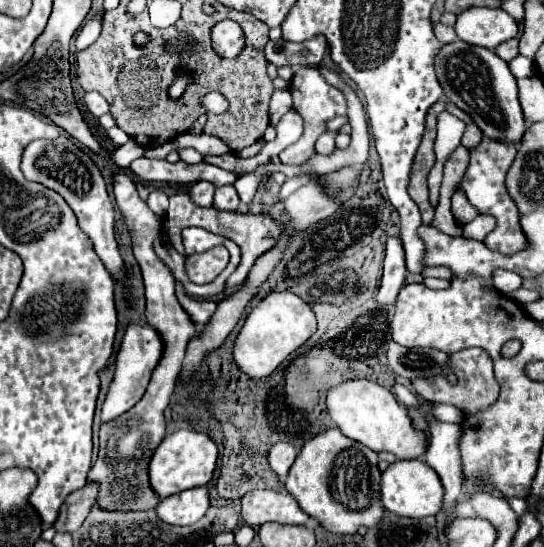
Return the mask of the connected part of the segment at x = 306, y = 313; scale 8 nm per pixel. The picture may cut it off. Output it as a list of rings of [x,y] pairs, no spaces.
[[[272,292],[248,314],[234,342],[234,362],[250,378],[270,376],[296,348],[316,332],[316,316],[310,306],[292,292]]]

